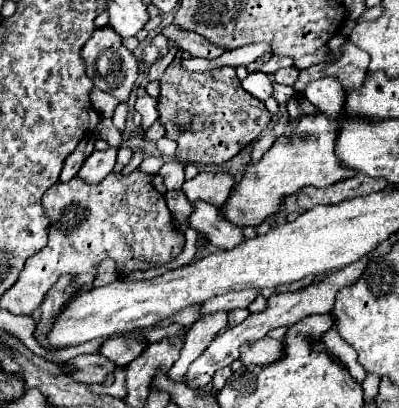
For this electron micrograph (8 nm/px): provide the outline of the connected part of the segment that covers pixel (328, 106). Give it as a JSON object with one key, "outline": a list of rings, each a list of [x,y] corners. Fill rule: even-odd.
{"outline":[[[323,77],[305,87],[303,93],[315,107],[319,107],[327,117],[341,117],[343,103],[345,103],[345,91],[343,85],[337,81],[337,77]]]}

